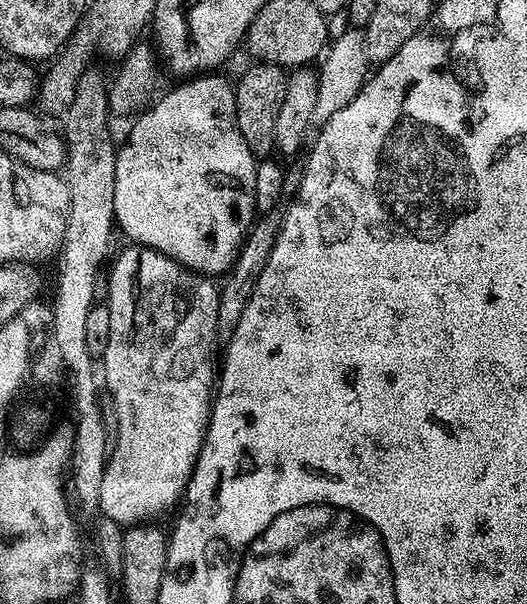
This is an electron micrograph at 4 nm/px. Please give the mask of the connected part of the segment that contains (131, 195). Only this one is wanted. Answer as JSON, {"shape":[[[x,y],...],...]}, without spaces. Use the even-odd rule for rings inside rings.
{"shape":[[[200,74],[189,84],[172,88],[149,112],[141,111],[139,115],[131,121],[132,129],[128,132],[128,141],[124,145],[120,144],[116,153],[117,173],[114,174],[114,206],[113,214],[115,223],[129,236],[133,245],[142,248],[152,248],[171,260],[177,260],[184,268],[190,268],[193,272],[200,273],[201,276],[209,278],[223,277],[234,264],[236,257],[240,253],[245,237],[248,235],[250,225],[254,220],[254,213],[257,211],[256,195],[254,194],[254,182],[256,181],[257,157],[252,155],[252,151],[246,146],[242,134],[236,125],[236,90],[228,80],[220,74]]]}

